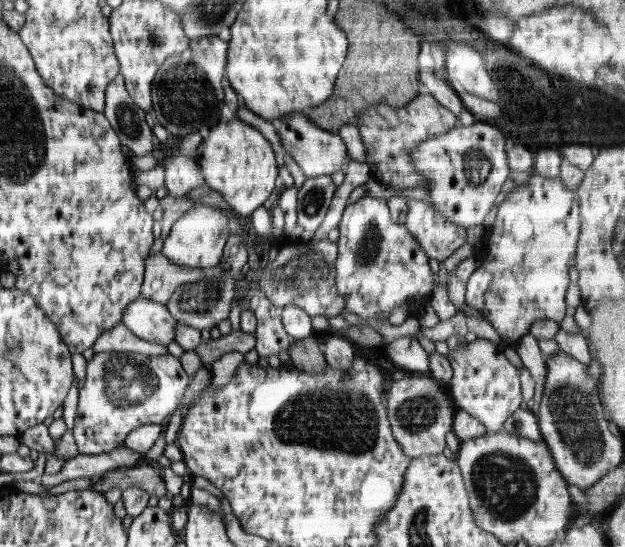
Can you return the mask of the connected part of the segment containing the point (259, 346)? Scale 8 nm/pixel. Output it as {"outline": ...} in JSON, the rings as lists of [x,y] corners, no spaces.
{"outline":[[[256,287],[256,292],[250,299],[250,309],[255,313],[256,338],[255,350],[262,357],[276,360],[278,353],[284,351],[294,339],[286,333],[281,320],[281,310],[277,309],[266,298],[260,287]]]}

